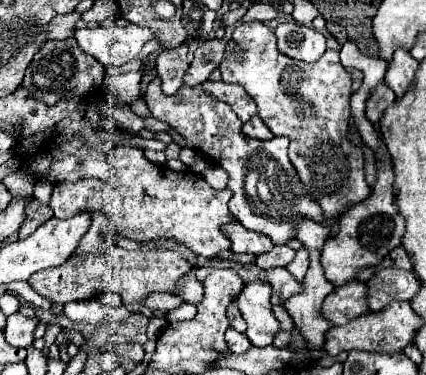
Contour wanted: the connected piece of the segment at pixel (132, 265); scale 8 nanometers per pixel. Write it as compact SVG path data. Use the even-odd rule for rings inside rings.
M143 244L139 250L123 250L119 246L111 246L101 256L83 256L69 258L65 264L57 268L47 268L35 272L27 282L41 296L67 304L77 300L93 300L105 292L117 292L123 298L123 306L131 312L141 312L145 308L143 298L151 292L169 292L175 294L175 284L191 272L191 264L181 258L177 250L159 248L157 244Z

